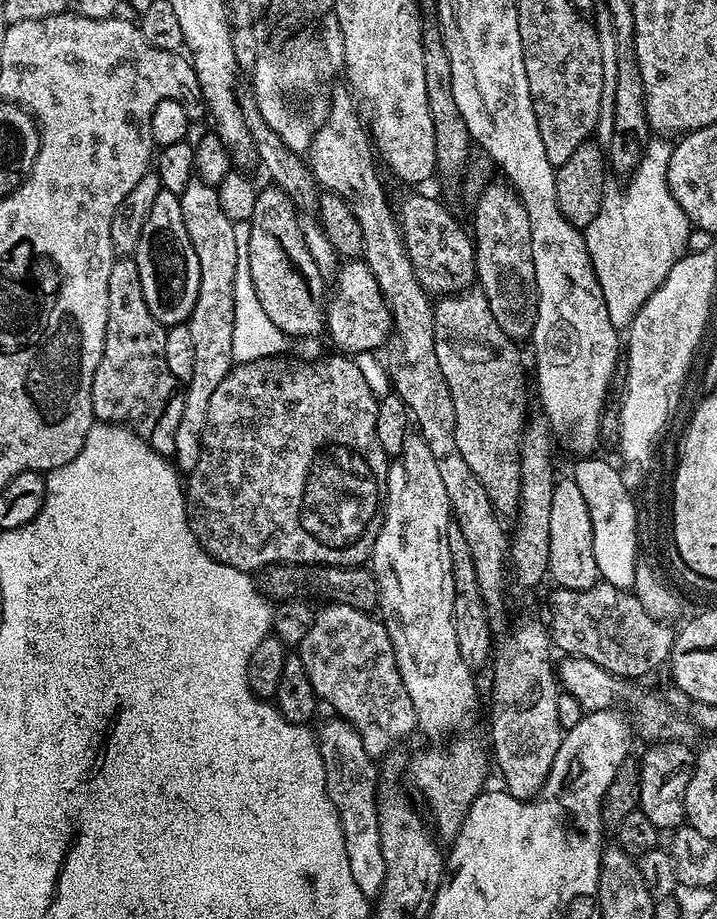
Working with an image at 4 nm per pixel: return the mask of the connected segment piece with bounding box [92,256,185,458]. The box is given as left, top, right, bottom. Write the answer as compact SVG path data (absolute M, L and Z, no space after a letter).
M120 256L113 259L106 295L110 298L110 306L102 358L98 362L98 370L94 370L92 383L93 417L100 422L127 425L158 454L171 457L175 450L175 430L183 412L185 389L166 364L166 328L158 322L158 318L154 318L154 314L150 314L150 306L146 306L146 294L142 294L142 278L138 274L135 258Z

